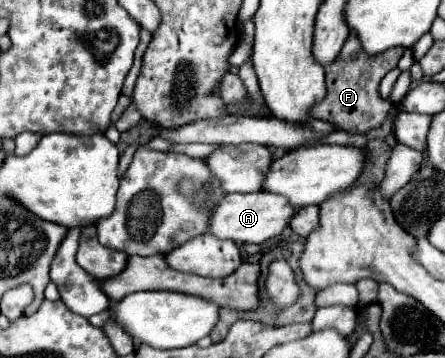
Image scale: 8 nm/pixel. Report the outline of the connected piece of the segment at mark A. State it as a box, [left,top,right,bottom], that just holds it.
[208,193,298,243]

